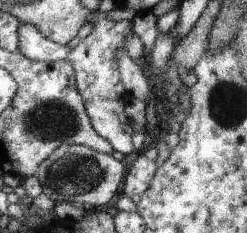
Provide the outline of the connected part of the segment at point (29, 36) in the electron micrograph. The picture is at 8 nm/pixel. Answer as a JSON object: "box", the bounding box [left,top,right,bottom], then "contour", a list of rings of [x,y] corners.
{"box":[18,24,69,62],"contour":[[[21,24],[18,30],[20,52],[26,59],[39,62],[66,60],[69,47],[46,39],[32,24]]]}

